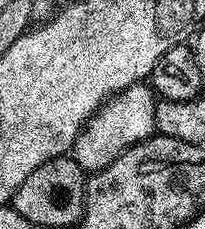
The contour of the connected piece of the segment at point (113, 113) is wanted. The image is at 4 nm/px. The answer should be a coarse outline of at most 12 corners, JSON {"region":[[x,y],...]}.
{"region":[[141,82],[80,131],[74,158],[102,171],[156,132],[157,97]]}

